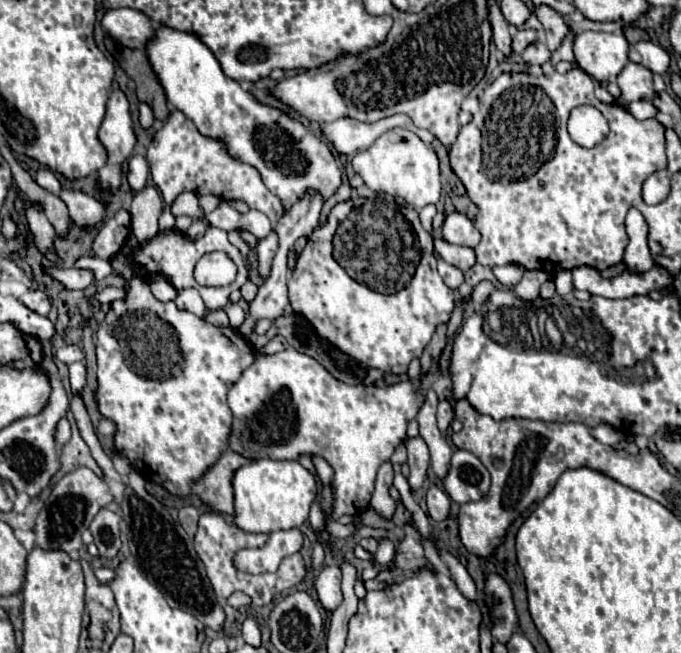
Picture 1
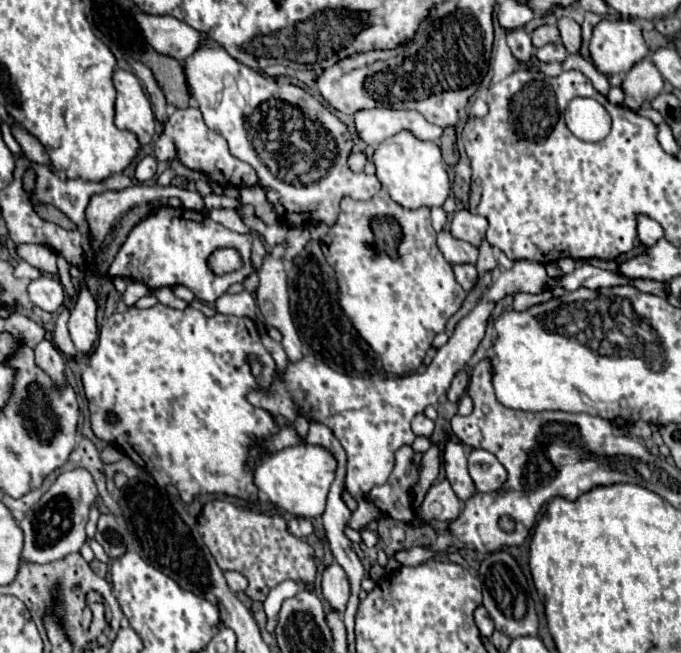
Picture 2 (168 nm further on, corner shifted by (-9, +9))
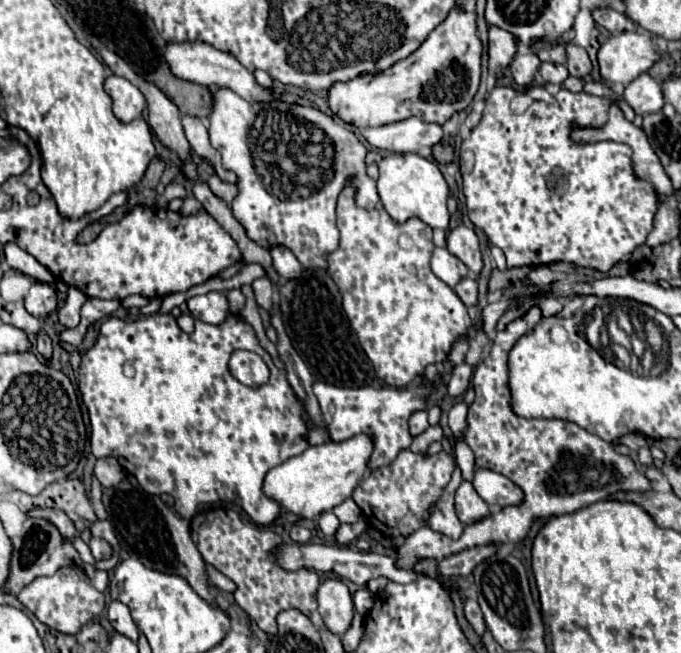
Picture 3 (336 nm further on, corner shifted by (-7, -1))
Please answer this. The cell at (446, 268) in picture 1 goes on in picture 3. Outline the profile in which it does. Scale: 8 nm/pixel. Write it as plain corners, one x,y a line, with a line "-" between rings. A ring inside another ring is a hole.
464,278
454,286
454,292
466,306
476,306
478,304
478,284
474,278

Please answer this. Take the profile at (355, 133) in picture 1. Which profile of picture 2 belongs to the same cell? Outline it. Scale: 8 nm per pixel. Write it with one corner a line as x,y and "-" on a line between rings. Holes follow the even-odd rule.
374,108
374,110
358,110
354,114
354,126
360,140
373,150
376,144
390,138
400,130
412,130
420,140
430,140
439,144
442,128
430,124
416,110
392,110
392,108

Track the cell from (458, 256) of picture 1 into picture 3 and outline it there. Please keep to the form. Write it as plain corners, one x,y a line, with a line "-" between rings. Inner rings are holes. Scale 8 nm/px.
436,248
432,252
430,268
450,288
454,288
464,276
468,276
468,268
456,256
452,256
446,248

